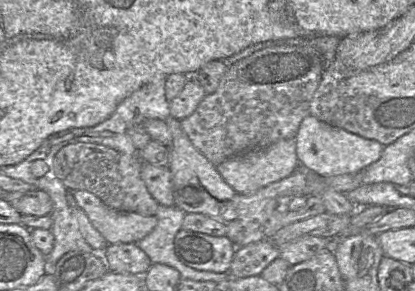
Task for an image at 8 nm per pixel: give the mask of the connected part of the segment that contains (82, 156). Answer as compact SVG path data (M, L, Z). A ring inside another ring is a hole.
M77 142L62 147L55 155L55 176L69 191L85 190L96 195L107 207L118 212L155 216L159 203L149 193L141 178L143 160L139 154L125 154L111 147Z

